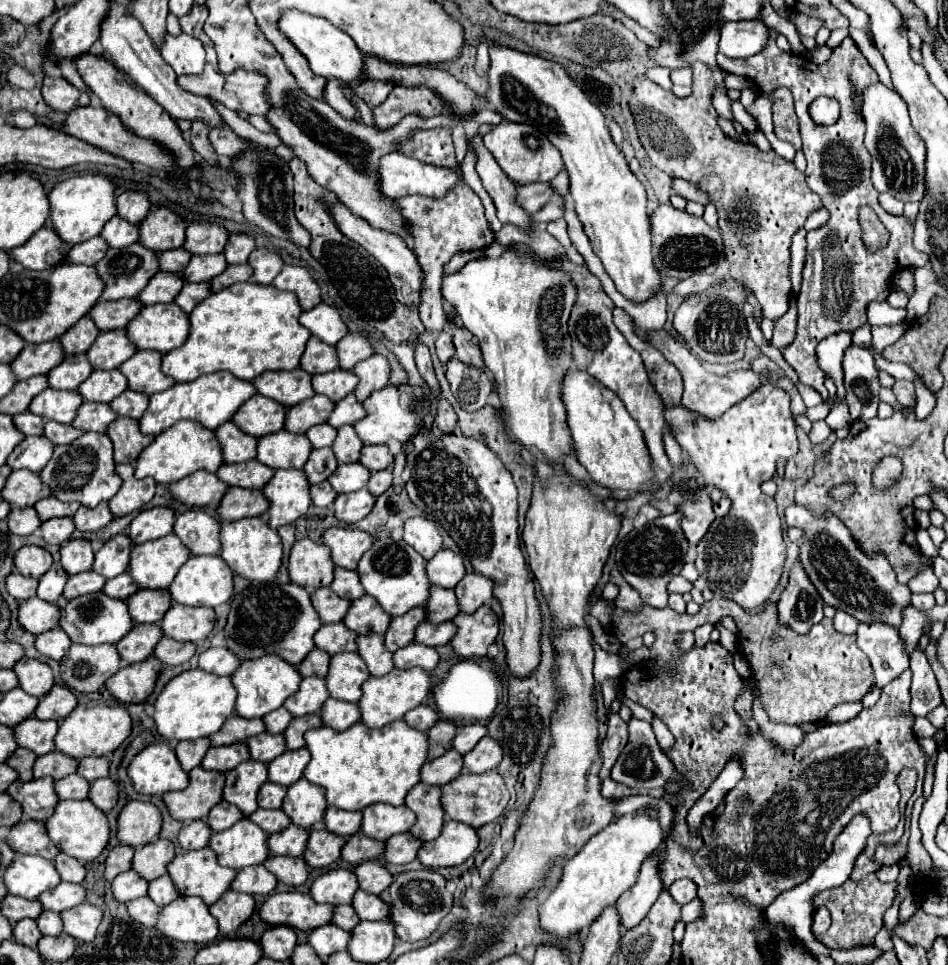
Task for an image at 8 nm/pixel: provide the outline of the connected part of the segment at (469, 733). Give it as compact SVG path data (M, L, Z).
M468 724L468 726L460 726L456 736L452 738L452 750L466 754L468 750L472 750L480 738L484 738L488 734L486 726L482 724Z

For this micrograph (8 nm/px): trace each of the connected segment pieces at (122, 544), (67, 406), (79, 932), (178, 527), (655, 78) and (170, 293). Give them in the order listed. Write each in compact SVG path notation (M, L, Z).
M118 534L110 538L98 552L92 564L92 570L102 574L104 578L114 578L122 572L126 572L130 562L130 548L132 542L126 534Z
M46 388L32 400L32 404L28 406L28 412L42 416L46 420L70 424L80 404L82 404L82 398L78 392L62 392L62 390Z
M84 902L72 910L64 910L60 912L62 922L64 922L64 932L68 936L72 936L76 942L84 944L94 940L96 936L96 928L102 920L102 910Z
M188 510L174 522L174 534L188 546L190 554L220 552L220 522L200 510Z
M656 66L656 68L648 70L646 74L648 74L648 76L646 76L648 80L652 80L652 82L660 84L660 86L662 86L662 88L666 88L666 90L672 90L672 80L670 80L670 70L668 70L668 68Z
M158 272L146 284L144 292L140 292L140 296L136 296L136 300L140 300L144 306L146 304L158 304L158 302L172 302L182 286L184 286L184 280L180 274Z

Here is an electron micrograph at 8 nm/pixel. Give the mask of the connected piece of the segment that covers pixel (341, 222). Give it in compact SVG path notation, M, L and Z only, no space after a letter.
M330 204L330 212L334 216L334 222L338 224L340 232L344 232L344 236L348 236L350 240L358 242L362 248L366 248L372 256L376 256L380 260L380 264L388 270L390 274L390 280L394 284L394 290L396 290L396 298L402 302L402 304L408 304L408 306L420 306L420 298L422 298L422 282L424 282L424 272L416 260L416 254L406 246L404 240L400 240L400 236L396 234L390 234L390 232L382 232L382 230L376 230L372 228L366 220L354 216L344 204Z

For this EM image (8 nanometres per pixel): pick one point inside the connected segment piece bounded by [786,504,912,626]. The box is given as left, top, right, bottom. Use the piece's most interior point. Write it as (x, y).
(865, 586)

